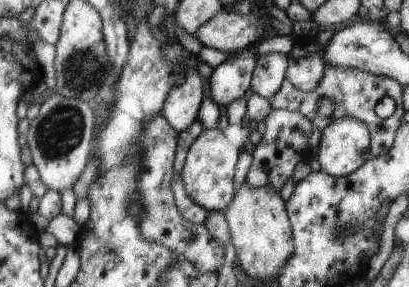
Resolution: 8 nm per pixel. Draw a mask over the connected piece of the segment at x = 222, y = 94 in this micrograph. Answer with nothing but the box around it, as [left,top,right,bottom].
[208,47,258,107]

